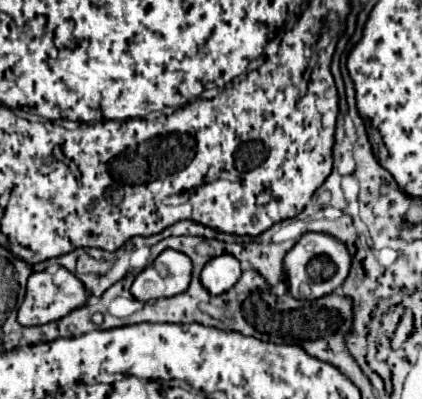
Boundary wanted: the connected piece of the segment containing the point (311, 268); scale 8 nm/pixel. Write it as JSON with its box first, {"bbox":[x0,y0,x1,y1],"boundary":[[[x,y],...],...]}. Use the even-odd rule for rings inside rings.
{"bbox":[284,232,350,300],"boundary":[[[306,232],[296,246],[284,258],[286,280],[290,284],[290,294],[300,300],[314,300],[334,292],[346,280],[350,272],[350,254],[344,242],[324,232]]]}

